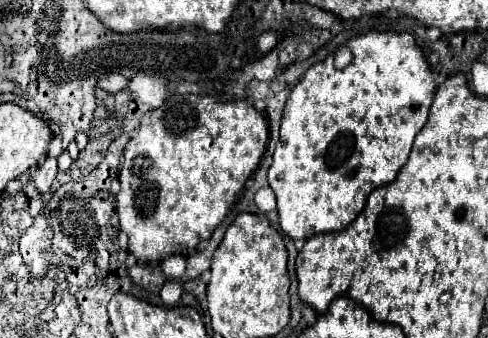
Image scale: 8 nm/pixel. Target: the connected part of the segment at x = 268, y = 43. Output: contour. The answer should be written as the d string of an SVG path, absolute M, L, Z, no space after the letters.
M264 32L260 38L258 38L258 42L256 42L256 50L258 50L258 54L268 54L272 48L276 46L276 34L274 32Z

